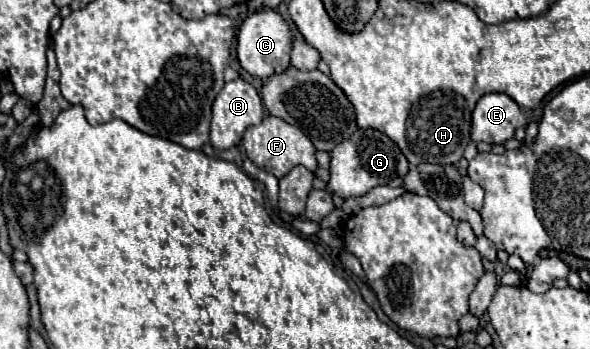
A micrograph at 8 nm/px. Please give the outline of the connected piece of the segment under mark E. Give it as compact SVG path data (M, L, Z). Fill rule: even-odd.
M504 93L484 95L472 113L472 141L490 145L506 143L518 127L526 127L526 117L516 101Z

